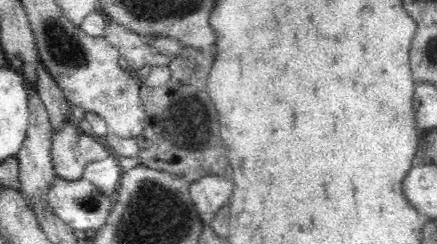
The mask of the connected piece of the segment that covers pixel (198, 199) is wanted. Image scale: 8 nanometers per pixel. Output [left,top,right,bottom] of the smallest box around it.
[191,176,233,226]

